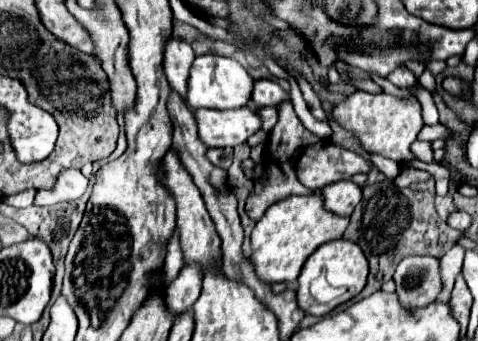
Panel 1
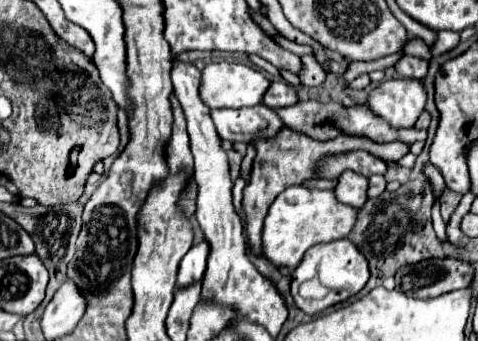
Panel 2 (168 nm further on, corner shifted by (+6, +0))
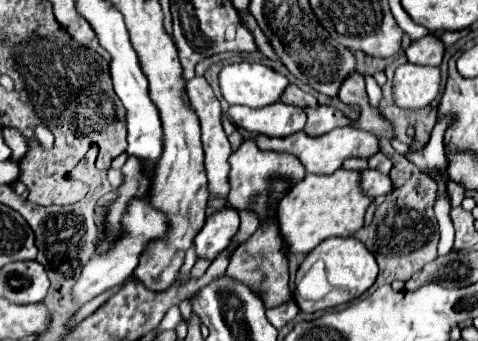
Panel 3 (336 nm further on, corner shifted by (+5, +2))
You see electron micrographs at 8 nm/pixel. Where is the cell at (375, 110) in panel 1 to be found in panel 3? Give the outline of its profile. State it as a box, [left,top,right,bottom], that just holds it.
[395,64,441,108]

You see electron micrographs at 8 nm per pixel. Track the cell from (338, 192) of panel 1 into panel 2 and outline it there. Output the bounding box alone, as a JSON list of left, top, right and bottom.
[334,174,368,208]

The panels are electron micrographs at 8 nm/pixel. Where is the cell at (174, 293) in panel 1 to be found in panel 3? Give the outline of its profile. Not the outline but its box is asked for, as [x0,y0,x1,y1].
[195,208,239,260]

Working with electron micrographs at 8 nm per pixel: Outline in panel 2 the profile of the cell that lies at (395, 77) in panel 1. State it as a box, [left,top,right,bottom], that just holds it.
[396,56,428,80]

